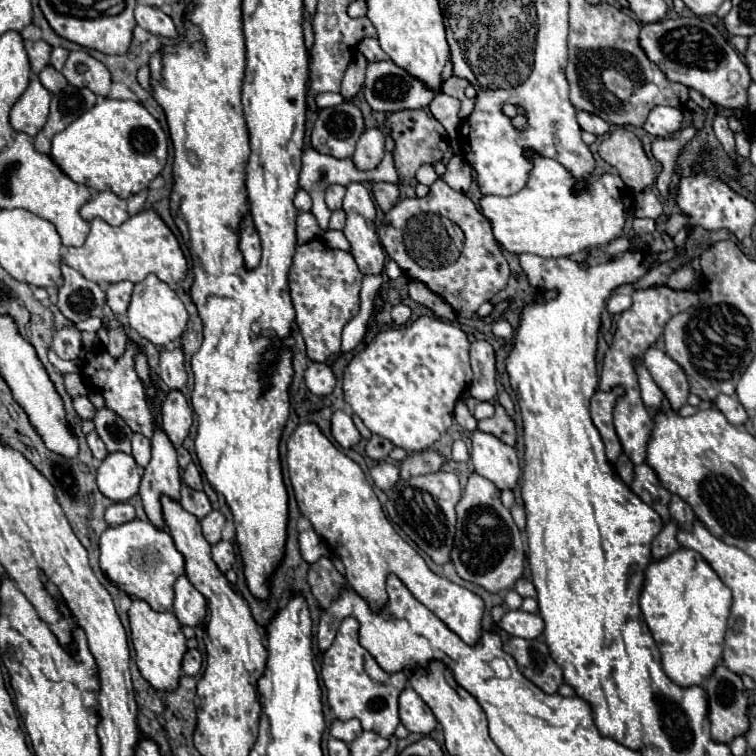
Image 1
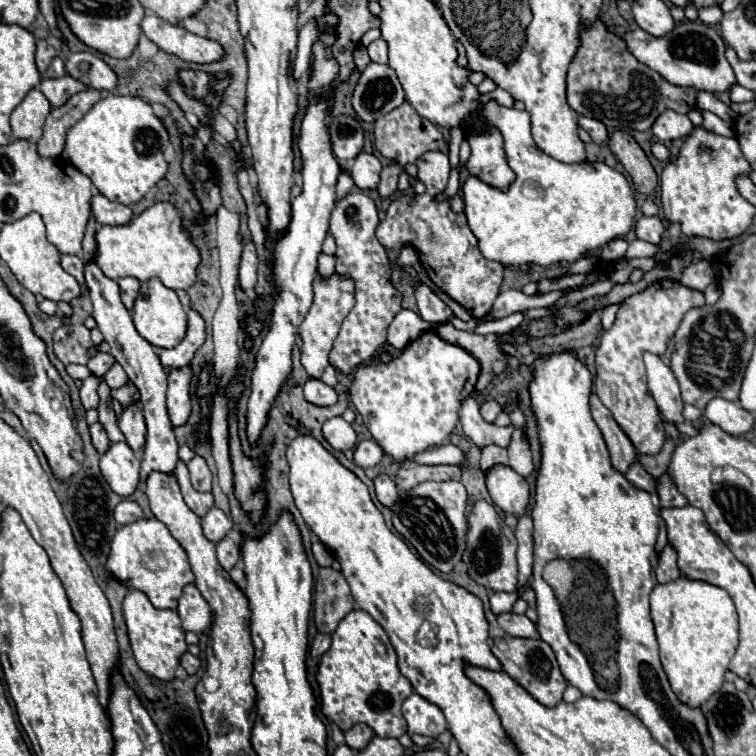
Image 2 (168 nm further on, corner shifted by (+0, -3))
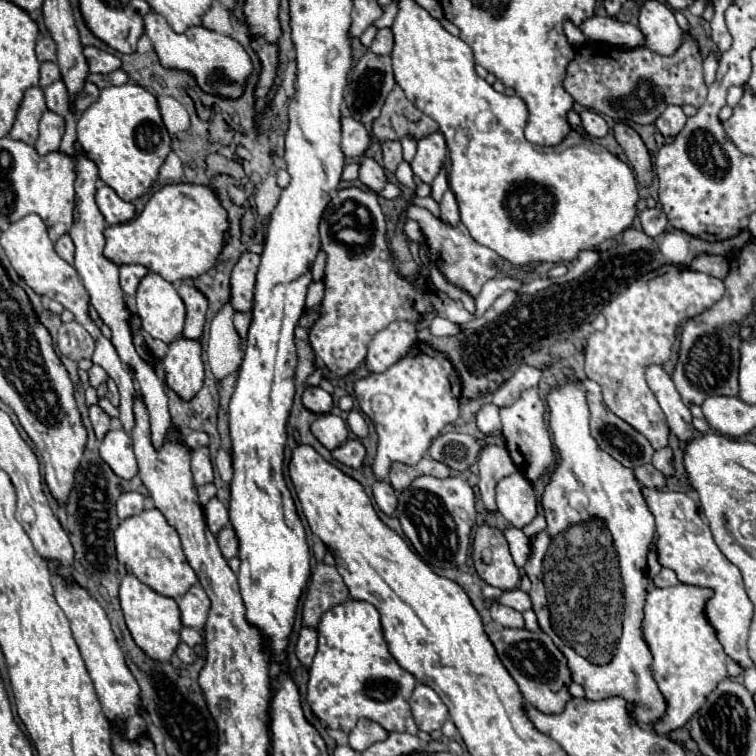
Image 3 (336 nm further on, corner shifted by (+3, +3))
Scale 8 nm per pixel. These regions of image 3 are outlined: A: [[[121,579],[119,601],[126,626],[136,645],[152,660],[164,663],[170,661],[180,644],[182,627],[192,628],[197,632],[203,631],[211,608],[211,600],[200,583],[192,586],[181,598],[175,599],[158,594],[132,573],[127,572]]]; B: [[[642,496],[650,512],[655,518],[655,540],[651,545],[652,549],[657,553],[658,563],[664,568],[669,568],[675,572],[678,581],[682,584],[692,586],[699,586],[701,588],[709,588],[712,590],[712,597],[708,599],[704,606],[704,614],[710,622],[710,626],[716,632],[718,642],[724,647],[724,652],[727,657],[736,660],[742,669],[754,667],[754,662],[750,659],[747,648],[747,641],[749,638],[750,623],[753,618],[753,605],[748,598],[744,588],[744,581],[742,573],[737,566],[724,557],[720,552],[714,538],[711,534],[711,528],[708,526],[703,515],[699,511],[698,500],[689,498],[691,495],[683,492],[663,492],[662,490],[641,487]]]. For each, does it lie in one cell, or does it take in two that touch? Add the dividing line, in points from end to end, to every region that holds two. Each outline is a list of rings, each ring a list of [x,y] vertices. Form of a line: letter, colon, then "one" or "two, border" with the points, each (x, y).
A: two, border (177, 599), (177, 608), (183, 626)
B: one

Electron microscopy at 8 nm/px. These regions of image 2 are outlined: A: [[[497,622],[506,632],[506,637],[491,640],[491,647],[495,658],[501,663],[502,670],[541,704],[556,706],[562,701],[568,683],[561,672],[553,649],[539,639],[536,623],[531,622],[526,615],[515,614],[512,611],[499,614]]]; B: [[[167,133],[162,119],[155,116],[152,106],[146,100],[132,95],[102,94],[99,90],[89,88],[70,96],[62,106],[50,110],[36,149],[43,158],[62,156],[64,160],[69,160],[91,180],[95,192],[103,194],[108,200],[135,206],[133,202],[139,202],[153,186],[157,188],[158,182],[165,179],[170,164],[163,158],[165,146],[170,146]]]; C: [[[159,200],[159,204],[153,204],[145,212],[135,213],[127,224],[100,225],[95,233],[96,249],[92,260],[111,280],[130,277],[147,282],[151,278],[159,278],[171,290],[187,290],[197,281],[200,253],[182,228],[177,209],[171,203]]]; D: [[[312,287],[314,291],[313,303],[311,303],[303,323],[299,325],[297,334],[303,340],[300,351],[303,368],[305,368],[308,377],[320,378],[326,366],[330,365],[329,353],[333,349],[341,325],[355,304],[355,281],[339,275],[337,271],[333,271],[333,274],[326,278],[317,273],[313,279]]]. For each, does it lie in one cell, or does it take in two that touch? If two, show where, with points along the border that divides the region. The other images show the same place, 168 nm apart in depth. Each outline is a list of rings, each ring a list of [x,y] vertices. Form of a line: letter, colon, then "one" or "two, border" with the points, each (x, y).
A: two, border (506, 635), (522, 637), (538, 638)
B: two, border (103, 94), (66, 132), (61, 155)
C: one
D: one

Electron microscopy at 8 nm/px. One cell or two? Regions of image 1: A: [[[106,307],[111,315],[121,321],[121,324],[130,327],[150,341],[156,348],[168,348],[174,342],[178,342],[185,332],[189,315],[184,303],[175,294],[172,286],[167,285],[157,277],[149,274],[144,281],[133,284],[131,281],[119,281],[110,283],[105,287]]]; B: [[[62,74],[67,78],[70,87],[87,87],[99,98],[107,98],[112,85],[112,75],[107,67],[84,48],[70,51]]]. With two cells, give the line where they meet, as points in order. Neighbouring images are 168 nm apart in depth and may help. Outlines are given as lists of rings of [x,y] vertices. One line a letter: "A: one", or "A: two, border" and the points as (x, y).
A: two, border (134, 284), (126, 310), (126, 325)
B: one

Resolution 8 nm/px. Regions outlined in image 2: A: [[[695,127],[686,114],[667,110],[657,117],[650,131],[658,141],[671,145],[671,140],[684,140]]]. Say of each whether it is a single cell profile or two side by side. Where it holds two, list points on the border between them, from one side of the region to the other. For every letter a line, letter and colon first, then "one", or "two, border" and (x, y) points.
A: one

